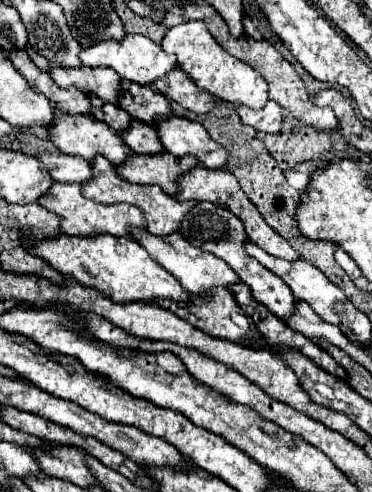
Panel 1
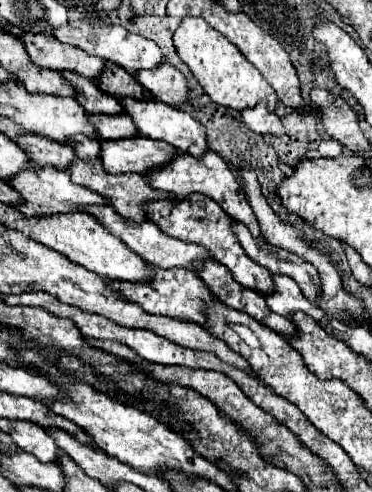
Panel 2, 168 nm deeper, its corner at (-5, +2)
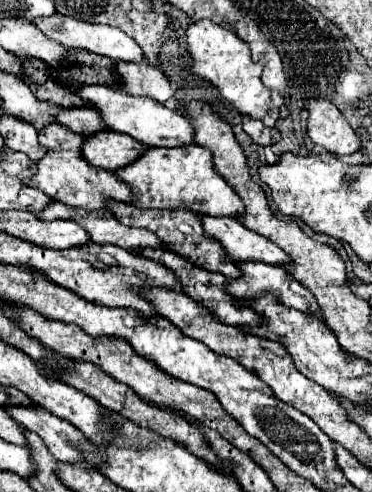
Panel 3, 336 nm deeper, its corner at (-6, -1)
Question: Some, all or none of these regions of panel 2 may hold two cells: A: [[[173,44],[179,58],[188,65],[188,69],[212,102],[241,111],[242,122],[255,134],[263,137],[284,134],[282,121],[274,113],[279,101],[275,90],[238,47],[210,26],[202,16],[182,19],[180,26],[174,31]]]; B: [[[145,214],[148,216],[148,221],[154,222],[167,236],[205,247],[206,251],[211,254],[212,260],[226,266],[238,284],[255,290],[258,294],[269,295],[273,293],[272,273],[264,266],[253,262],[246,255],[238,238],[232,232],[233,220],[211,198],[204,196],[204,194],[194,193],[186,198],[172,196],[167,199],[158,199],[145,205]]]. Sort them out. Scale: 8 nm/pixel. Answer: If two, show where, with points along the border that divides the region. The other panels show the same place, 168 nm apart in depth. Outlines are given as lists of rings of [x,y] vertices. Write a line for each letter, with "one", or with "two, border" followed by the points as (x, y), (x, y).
A: two, border (241, 111), (253, 107), (262, 100), (273, 113)
B: one

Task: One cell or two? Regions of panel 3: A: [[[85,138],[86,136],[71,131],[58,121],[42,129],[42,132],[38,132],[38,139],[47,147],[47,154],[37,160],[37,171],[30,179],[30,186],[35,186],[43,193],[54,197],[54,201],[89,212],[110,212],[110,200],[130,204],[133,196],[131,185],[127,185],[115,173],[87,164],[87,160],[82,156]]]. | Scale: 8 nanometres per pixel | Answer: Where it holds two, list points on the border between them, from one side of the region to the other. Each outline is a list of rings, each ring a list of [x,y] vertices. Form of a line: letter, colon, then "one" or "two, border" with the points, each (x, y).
A: one

